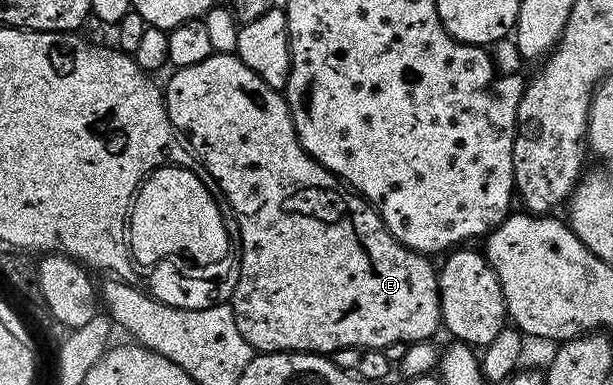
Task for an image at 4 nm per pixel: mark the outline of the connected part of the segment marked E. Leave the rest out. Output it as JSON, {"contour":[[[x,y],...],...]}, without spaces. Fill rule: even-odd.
{"contour":[[[213,53],[210,57],[206,57],[206,61],[198,61],[198,65],[186,65],[185,67],[175,68],[171,72],[173,75],[168,79],[168,87],[163,88],[164,92],[164,104],[168,110],[168,116],[172,122],[173,127],[181,136],[188,135],[188,143],[192,146],[194,154],[200,158],[200,163],[206,170],[212,174],[214,182],[220,186],[220,191],[225,195],[227,206],[232,207],[234,214],[236,215],[236,226],[238,228],[238,254],[240,260],[240,272],[238,273],[237,285],[233,289],[232,296],[230,298],[230,306],[232,308],[232,320],[238,325],[238,333],[242,333],[242,337],[252,346],[257,352],[267,353],[270,351],[307,351],[309,353],[331,353],[338,349],[346,349],[347,347],[374,347],[377,349],[385,349],[390,345],[394,345],[395,342],[410,343],[422,343],[433,338],[432,334],[437,330],[438,332],[442,327],[442,320],[440,318],[440,281],[438,278],[437,268],[432,267],[433,260],[429,256],[420,254],[419,251],[411,251],[408,247],[403,247],[397,239],[395,239],[390,232],[388,232],[388,226],[380,220],[380,215],[376,211],[375,207],[364,198],[363,195],[352,190],[351,187],[345,185],[341,179],[334,173],[330,173],[325,169],[319,161],[312,159],[306,153],[306,149],[302,149],[302,145],[298,141],[298,133],[294,129],[294,121],[292,120],[292,114],[288,111],[287,98],[277,88],[266,85],[266,81],[262,81],[262,77],[258,77],[258,73],[254,73],[254,69],[250,69],[245,63],[239,59],[237,55],[233,54],[217,54]]]}

